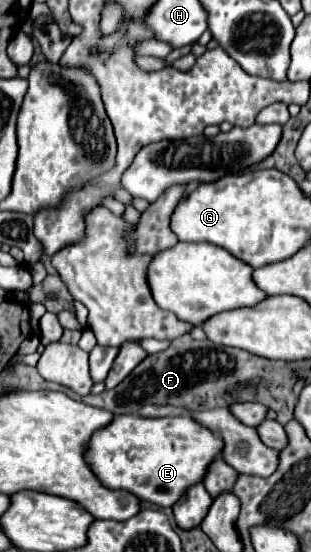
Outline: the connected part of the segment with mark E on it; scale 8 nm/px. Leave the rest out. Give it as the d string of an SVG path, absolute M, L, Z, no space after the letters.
M119 415L91 435L85 459L105 487L131 491L135 497L159 507L173 507L185 489L203 481L207 465L221 455L221 449L223 441L191 417L147 419Z

